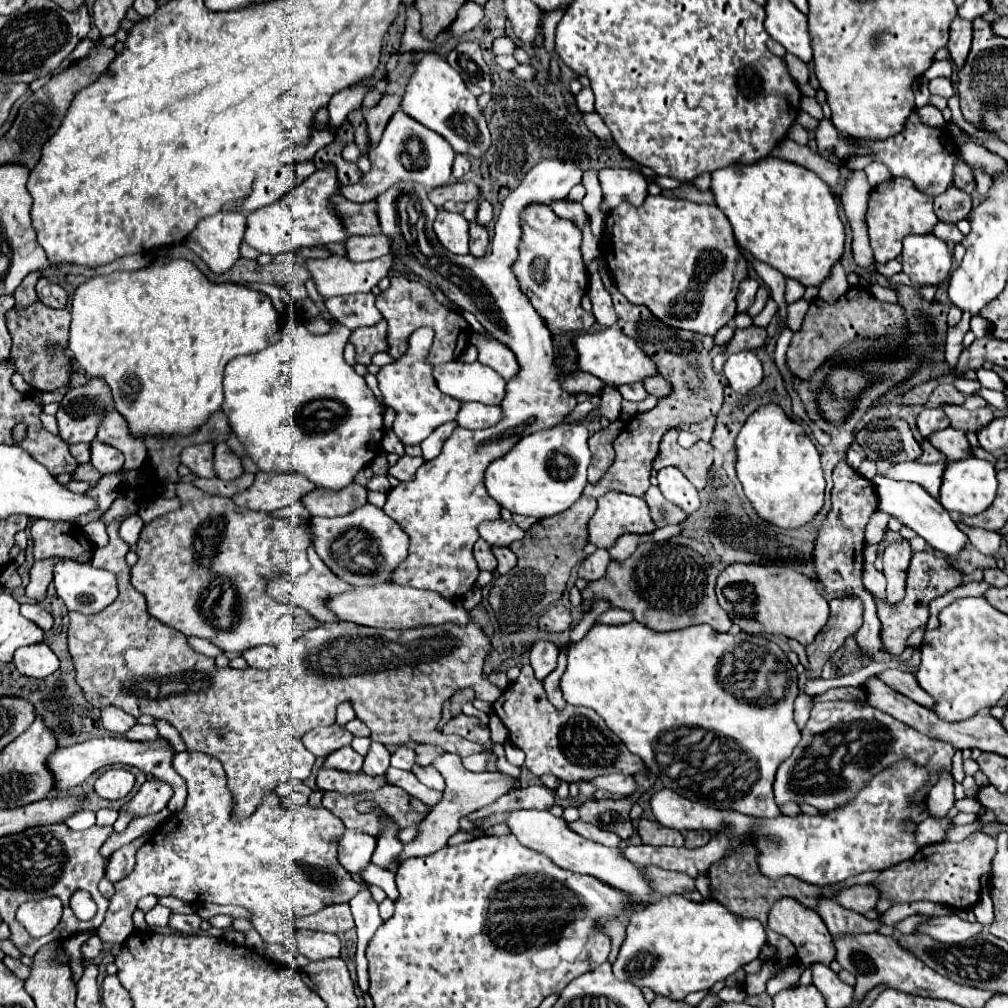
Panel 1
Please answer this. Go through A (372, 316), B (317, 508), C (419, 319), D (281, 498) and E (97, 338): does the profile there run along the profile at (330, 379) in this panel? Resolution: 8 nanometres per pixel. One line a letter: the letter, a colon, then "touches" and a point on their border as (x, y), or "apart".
A: touches (345, 326)
B: touches (334, 490)
C: apart
D: touches (293, 472)
E: touches (238, 356)

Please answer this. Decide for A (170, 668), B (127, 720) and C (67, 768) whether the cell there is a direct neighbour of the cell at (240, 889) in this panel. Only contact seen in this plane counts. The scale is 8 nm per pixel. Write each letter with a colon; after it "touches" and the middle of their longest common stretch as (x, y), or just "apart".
A: touches (228, 786)
B: apart
C: touches (185, 784)

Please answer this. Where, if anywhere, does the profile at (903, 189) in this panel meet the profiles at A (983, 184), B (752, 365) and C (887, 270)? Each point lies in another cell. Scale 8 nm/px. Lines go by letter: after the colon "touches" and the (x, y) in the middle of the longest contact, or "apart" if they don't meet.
A: apart
B: apart
C: touches (886, 262)

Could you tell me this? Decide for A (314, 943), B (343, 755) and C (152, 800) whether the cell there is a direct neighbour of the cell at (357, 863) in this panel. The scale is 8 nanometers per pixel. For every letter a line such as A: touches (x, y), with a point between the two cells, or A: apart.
A: apart
B: apart
C: apart

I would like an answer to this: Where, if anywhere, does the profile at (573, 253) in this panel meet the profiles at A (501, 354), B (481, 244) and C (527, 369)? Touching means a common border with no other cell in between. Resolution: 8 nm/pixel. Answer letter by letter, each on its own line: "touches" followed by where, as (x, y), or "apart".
A: apart
B: apart
C: touches (518, 274)

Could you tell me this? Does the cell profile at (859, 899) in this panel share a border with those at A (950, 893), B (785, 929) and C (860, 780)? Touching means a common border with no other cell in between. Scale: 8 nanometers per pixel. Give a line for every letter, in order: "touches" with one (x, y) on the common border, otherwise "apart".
A: touches (876, 890)
B: apart
C: apart

